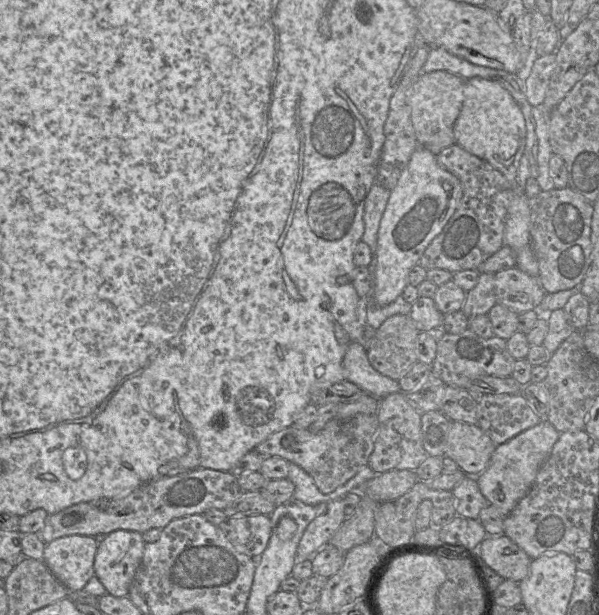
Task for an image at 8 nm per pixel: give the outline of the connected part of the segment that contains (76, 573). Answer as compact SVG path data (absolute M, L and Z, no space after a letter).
M83 535L57 538L46 544L42 560L69 591L83 590L95 575L98 541L96 537Z

